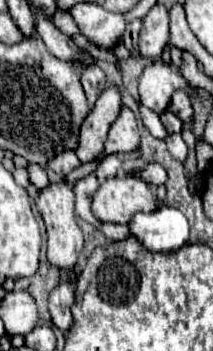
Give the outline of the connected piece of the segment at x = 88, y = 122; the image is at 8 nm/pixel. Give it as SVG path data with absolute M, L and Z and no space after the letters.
M116 86L106 88L82 124L78 150L76 150L80 162L88 162L102 152L110 124L116 120L120 108L122 108L122 100L120 100L118 88Z

